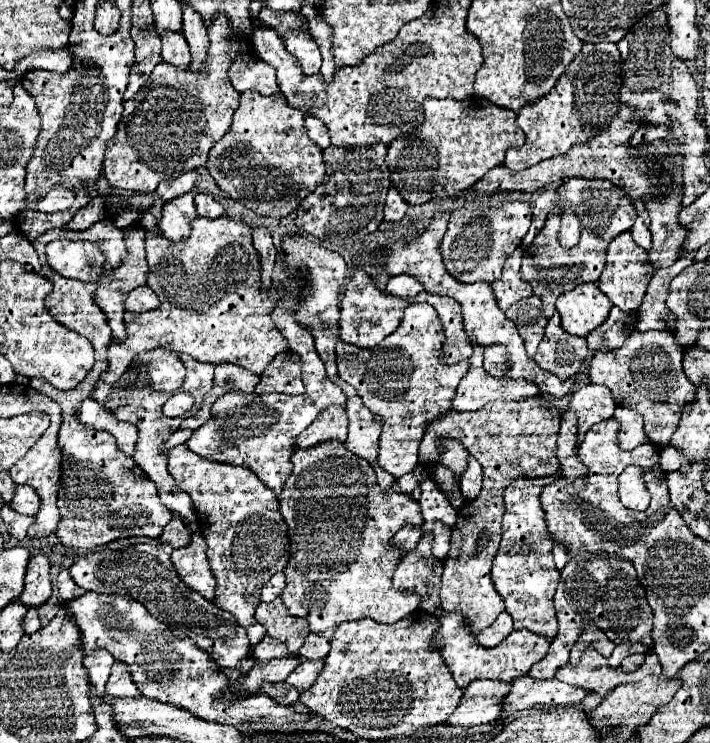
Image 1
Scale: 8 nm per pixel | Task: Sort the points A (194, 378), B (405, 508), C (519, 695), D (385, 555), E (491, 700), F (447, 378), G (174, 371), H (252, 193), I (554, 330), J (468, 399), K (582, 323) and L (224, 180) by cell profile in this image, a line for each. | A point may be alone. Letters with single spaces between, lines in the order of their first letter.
A
B D
C
E
F
G
H L
I
J
K

